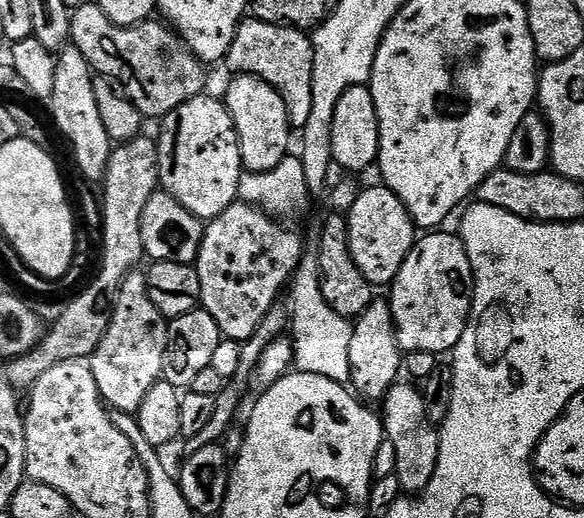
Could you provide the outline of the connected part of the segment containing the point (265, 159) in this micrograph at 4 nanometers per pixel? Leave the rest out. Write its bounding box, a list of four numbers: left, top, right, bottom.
[223,75,291,171]

